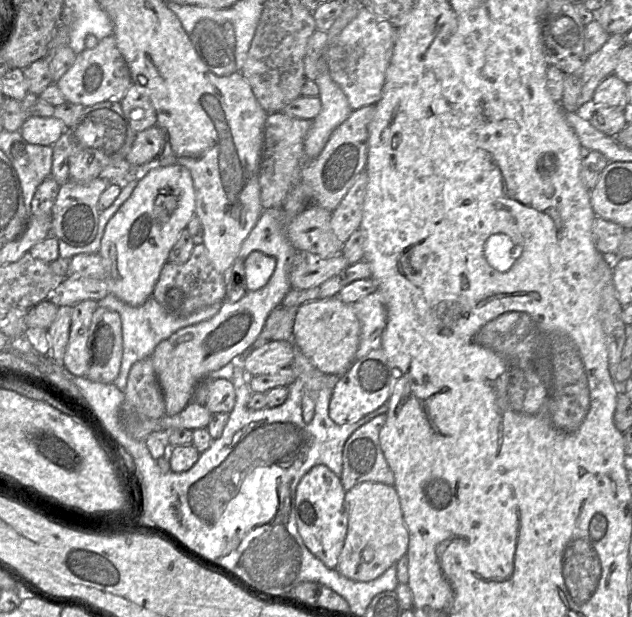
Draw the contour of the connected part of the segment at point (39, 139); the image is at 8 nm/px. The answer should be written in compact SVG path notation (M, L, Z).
M52 116L29 117L19 131L30 144L52 146L65 130L64 122Z

